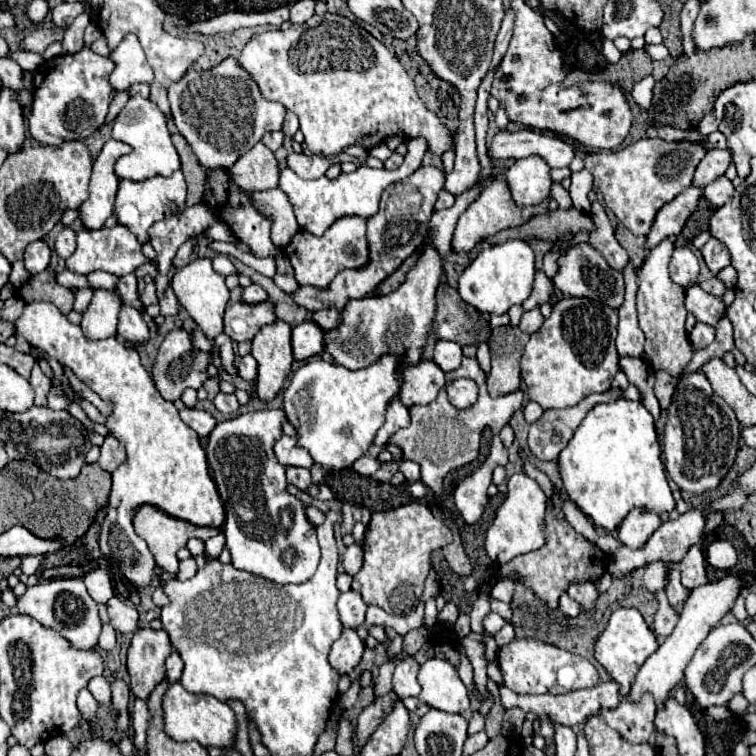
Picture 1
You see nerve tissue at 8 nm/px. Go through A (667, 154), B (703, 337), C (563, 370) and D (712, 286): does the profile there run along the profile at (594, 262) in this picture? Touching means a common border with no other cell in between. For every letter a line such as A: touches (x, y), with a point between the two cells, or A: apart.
A: apart
B: apart
C: touches (592, 299)
D: apart

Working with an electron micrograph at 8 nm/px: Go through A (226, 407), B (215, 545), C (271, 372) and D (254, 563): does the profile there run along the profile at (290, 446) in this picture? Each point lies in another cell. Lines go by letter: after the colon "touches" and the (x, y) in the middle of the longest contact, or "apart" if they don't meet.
A: apart
B: apart
C: apart
D: touches (274, 452)

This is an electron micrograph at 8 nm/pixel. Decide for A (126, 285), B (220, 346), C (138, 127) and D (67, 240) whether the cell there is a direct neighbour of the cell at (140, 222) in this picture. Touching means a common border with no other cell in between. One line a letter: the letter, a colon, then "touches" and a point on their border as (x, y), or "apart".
A: apart
B: apart
C: touches (150, 176)
D: apart

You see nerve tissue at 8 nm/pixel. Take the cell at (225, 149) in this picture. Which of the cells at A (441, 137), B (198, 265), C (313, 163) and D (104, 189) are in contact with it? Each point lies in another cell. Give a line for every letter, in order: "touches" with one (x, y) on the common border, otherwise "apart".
A: touches (258, 86)
B: apart
C: apart
D: apart

